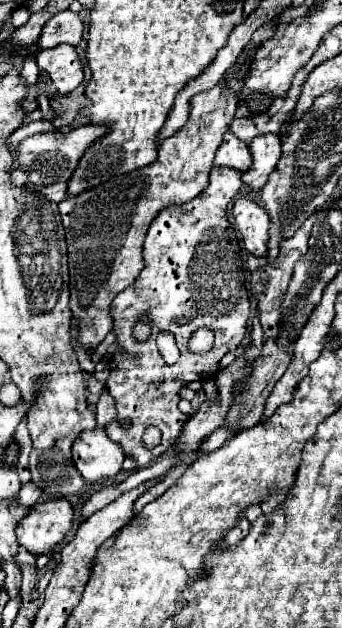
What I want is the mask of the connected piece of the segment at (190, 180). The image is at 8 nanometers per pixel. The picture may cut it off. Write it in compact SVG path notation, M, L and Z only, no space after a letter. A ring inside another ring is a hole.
M220 81L214 89L202 91L192 99L192 111L188 123L178 131L174 137L166 139L158 149L158 159L152 165L146 165L142 169L136 169L132 173L126 173L122 177L110 179L106 183L100 183L98 187L92 187L80 195L66 197L58 207L62 215L62 223L66 229L66 243L68 243L68 265L70 265L70 311L78 323L78 337L80 347L86 351L94 351L108 331L112 329L114 321L110 315L110 303L114 297L124 291L126 287L134 285L134 279L144 269L142 259L142 245L146 231L152 223L152 219L162 211L162 207L170 207L176 203L186 203L194 199L200 191L208 185L208 175L212 169L212 159L222 143L224 133L228 131L234 113L238 109L238 97L230 93L224 81Z

